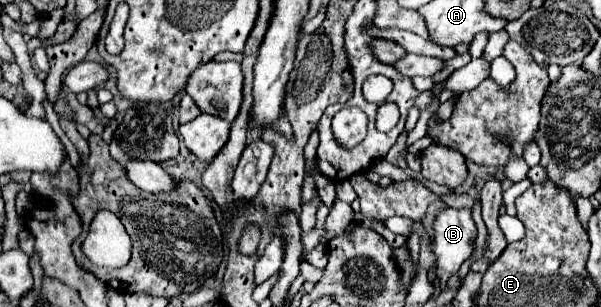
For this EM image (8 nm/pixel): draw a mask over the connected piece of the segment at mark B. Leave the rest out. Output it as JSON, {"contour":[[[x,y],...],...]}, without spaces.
{"contour":[[[439,209],[431,227],[429,249],[435,255],[435,269],[455,275],[463,261],[473,253],[477,225],[469,209]]]}

